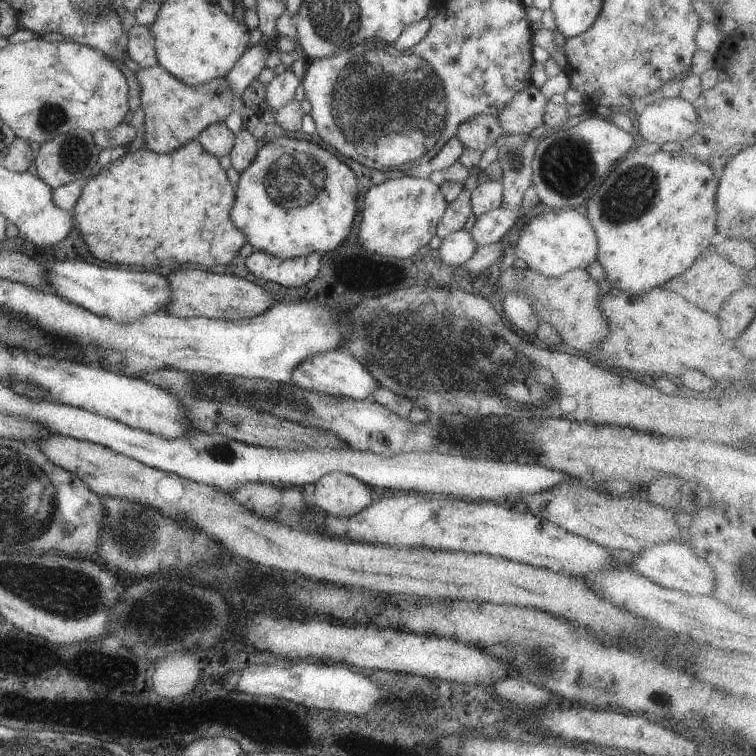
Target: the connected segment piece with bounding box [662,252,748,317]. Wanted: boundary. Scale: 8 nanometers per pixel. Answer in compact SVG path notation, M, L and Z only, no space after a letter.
M717 252L713 255L702 254L702 256L695 258L692 266L688 267L686 272L682 272L678 278L672 278L663 284L663 289L668 292L676 292L680 296L684 296L688 302L692 302L702 310L706 310L708 314L718 316L722 303L728 300L731 294L746 286L746 270L734 266L725 258L722 258Z

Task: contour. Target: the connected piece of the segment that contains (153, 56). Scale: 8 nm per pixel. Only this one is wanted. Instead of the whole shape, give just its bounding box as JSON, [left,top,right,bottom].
[127,24,159,67]

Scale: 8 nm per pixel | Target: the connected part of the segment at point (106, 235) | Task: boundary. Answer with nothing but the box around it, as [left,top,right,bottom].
[72,138,247,266]

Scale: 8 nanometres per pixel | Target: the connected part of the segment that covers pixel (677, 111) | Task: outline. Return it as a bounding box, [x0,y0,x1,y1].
[635,97,698,145]

